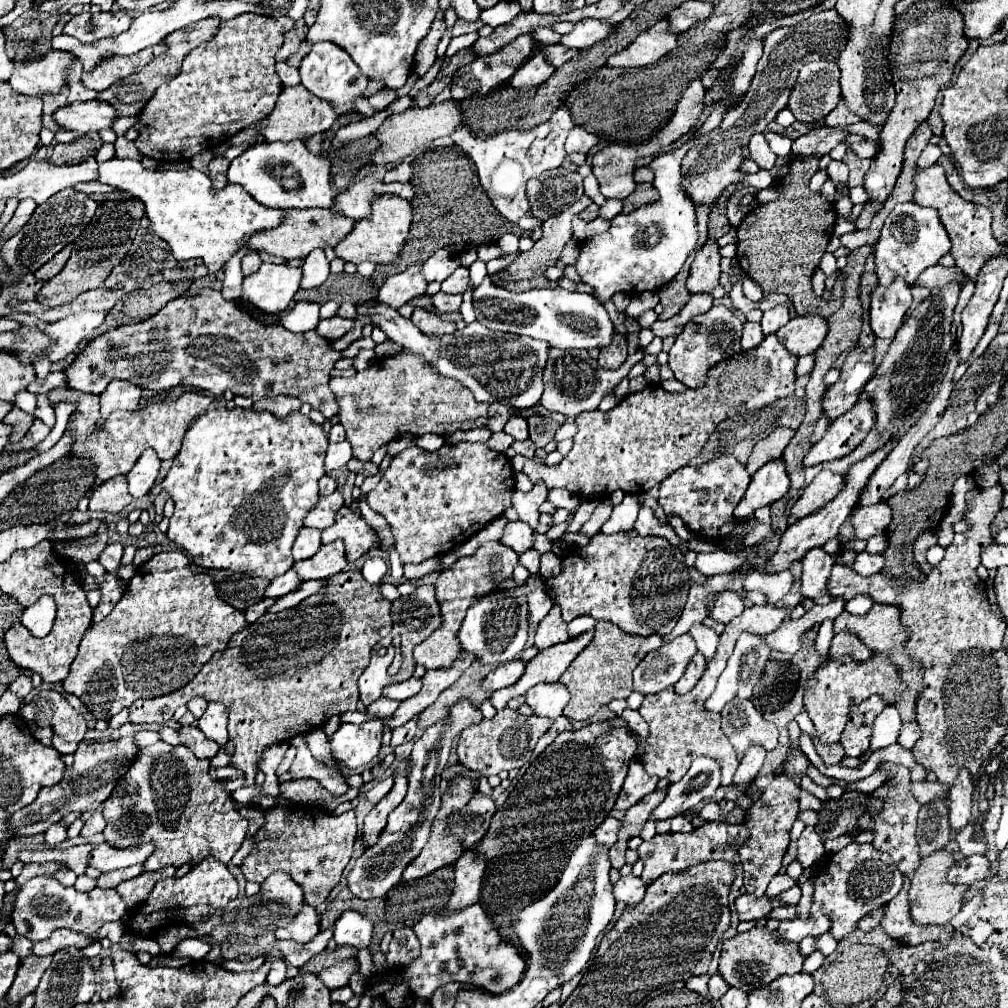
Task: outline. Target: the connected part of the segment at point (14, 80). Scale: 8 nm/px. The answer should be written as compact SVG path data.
M49 50L41 58L13 60L13 74L9 84L19 94L43 96L47 92L57 92L67 84L67 68L71 64L71 54Z

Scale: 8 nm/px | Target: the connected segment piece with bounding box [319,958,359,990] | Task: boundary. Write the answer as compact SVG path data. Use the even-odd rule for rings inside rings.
M347 958L347 960L341 960L337 964L333 964L331 968L325 968L319 972L319 978L323 980L323 984L333 990L333 988L339 988L339 986L345 986L347 980L359 970L355 958Z

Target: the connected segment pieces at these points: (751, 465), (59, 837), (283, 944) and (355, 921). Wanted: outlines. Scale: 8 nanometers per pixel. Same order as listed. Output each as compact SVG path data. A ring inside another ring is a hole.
M775 428L767 438L759 440L753 446L753 450L749 454L749 460L745 464L749 476L753 476L765 462L769 462L773 458L779 458L783 454L789 438L793 438L793 434L795 434L795 430L791 430L791 428Z
M53 824L45 834L43 834L43 838L45 838L45 844L47 846L57 846L57 844L61 844L65 838L67 838L67 826L63 826L63 824Z
M331 928L319 932L317 938L307 942L307 944L297 944L297 942L291 942L291 940L275 940L269 950L279 950L283 954L285 962L301 968L311 956L323 952L329 940L331 940Z
M345 912L335 924L333 924L333 940L343 946L355 946L365 948L371 940L373 924L361 916L359 912Z

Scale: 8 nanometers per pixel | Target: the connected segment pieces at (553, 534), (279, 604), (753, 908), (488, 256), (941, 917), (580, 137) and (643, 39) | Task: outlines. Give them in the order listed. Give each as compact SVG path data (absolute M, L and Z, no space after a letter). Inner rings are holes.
M574 513L570 514L570 518L568 521L561 523L561 524L557 524L552 526L549 531L546 533L546 536L549 540L551 540L551 542L556 542L559 540L559 538L565 533L565 531L567 530L567 527L569 525L569 523L571 522L571 520L574 517Z
M315 580L301 582L291 594L285 594L283 598L279 598L269 610L271 610L271 612L281 612L281 610L287 610L287 608L291 608L291 606L297 606L303 598L315 594L321 586L325 586L325 580L323 580L323 582L315 582Z
M749 894L739 896L739 898L735 900L735 906L737 906L737 914L739 914L739 920L741 920L741 922L767 918L767 914L773 910L769 898L765 898L765 896L755 898L755 896L749 896Z
M489 244L489 246L479 246L479 248L477 248L477 260L483 260L483 262L497 258L499 254L501 254L499 248L493 246L493 244Z
M937 850L925 858L921 858L921 864L911 880L911 888L909 888L909 912L913 922L917 924L945 924L949 922L961 908L963 902L963 892L967 890L967 886L959 886L959 884L949 884L947 882L947 870L953 866L953 856L947 850Z
M573 126L569 136L567 136L567 140L565 140L565 152L567 154L573 154L573 152L587 154L597 142L599 142L597 134L585 132L581 126Z
M659 20L655 26L643 30L635 42L631 42L625 50L613 54L607 60L607 66L619 68L641 68L657 62L661 56L671 52L677 46L677 34L667 30L667 22Z

